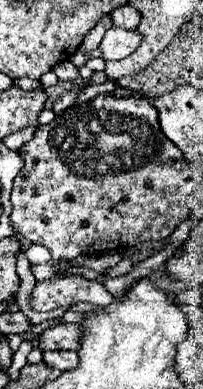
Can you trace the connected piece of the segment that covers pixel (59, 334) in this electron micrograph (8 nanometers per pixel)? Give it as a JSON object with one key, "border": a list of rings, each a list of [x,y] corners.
{"border":[[[56,324],[40,334],[40,350],[78,350],[80,334],[78,324]]]}

